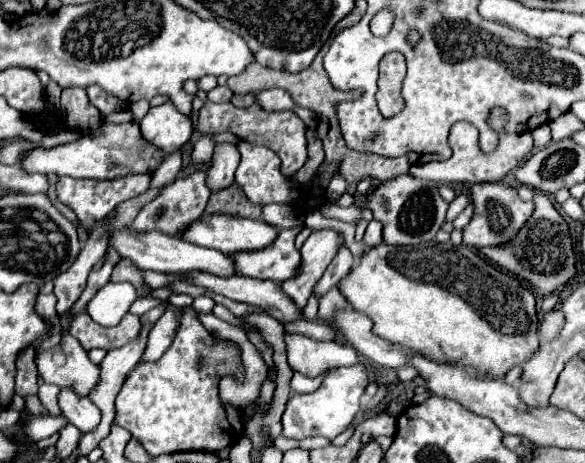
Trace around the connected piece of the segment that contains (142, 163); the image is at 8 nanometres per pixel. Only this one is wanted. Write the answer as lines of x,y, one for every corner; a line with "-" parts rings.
104,123
102,129
80,137
72,143
62,143
52,149
34,147
22,153
20,167
28,173
54,173
68,177
90,177
90,179
114,179
128,173
154,173
162,163
160,151
144,141
136,123

